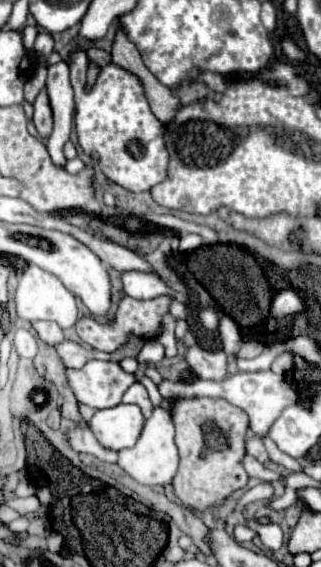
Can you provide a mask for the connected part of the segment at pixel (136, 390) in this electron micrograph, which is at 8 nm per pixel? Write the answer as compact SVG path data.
M138 382L132 384L132 386L124 392L122 402L124 402L124 404L136 404L136 406L140 406L144 418L150 418L150 414L152 414L152 410L154 410L152 404L150 404L150 400L148 400L146 388L144 388L142 384L138 384Z

